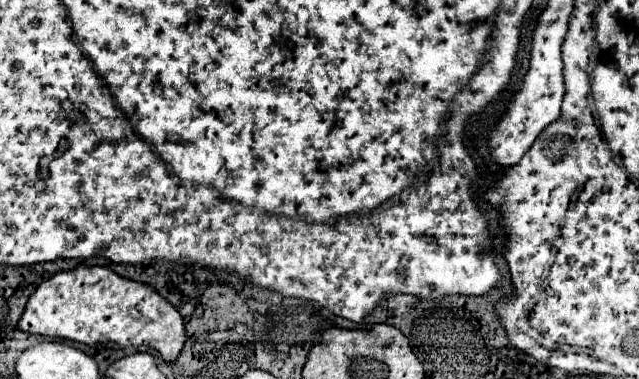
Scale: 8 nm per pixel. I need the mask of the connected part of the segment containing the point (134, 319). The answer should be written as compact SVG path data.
M77 266L75 270L57 272L49 280L37 286L37 290L29 296L29 302L25 306L25 312L17 324L23 332L29 334L41 334L51 338L67 338L81 344L103 344L111 348L127 348L127 346L151 346L155 348L163 360L171 362L179 356L183 344L185 344L185 322L183 316L177 312L175 306L171 306L163 296L159 296L151 286L121 278L111 268L103 266Z

